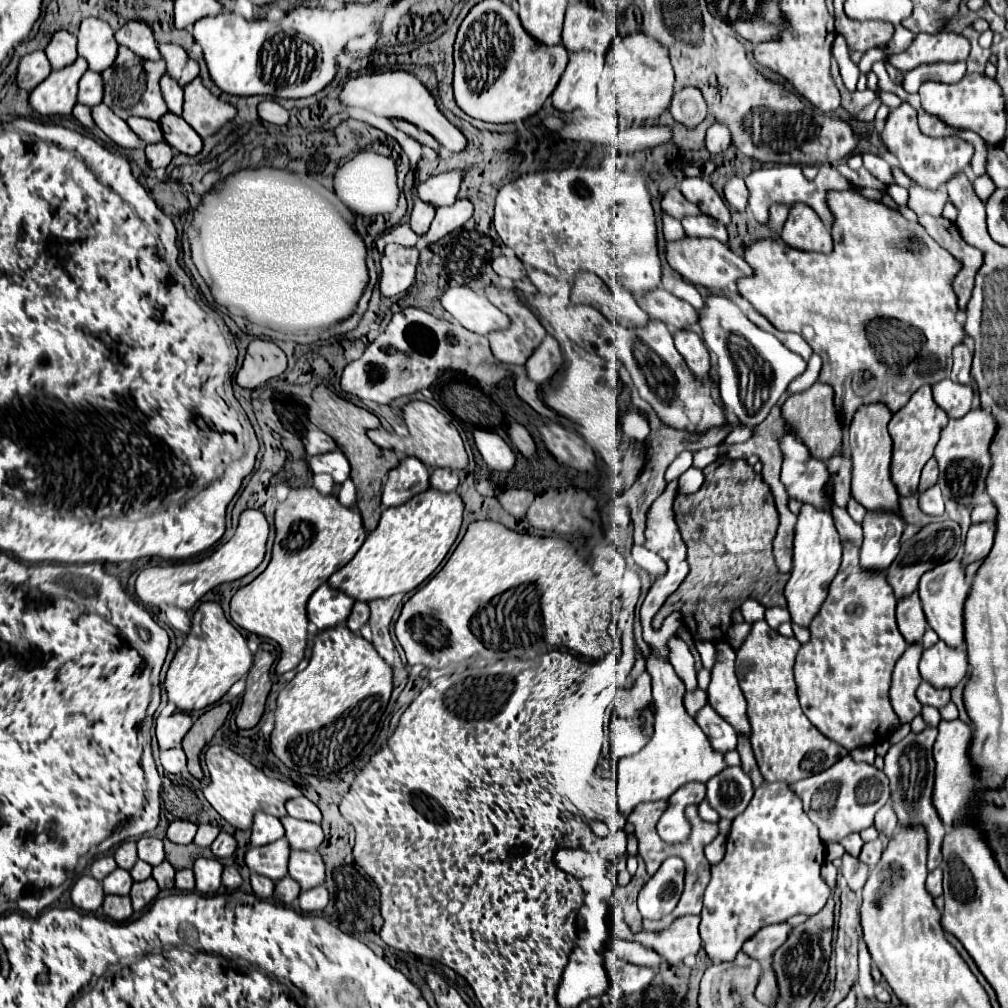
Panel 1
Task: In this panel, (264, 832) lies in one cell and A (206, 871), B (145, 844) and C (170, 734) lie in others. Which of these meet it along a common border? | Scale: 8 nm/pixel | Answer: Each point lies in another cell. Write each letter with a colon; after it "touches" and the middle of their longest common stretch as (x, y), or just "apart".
A: apart
B: apart
C: apart

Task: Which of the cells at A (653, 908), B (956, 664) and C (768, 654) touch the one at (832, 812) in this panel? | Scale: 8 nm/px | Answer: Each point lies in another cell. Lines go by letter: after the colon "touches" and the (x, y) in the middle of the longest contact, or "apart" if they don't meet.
A: apart
B: apart
C: touches (819, 772)

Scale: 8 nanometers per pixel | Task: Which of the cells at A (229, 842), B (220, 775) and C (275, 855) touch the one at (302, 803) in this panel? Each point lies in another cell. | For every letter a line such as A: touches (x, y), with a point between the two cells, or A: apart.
A: apart
B: touches (289, 800)
C: apart

